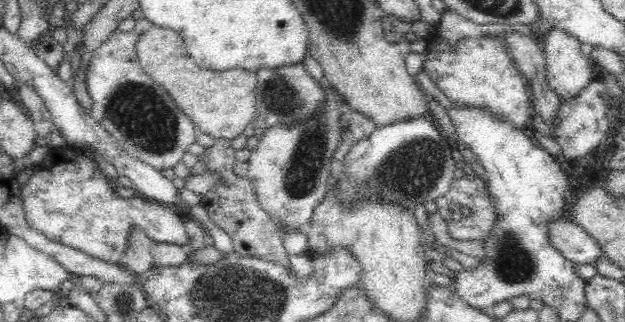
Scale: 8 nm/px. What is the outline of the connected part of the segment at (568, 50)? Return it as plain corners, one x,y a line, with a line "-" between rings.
551,27
544,33
547,81
564,101
576,96
594,76
593,61
581,50
582,43
563,28

